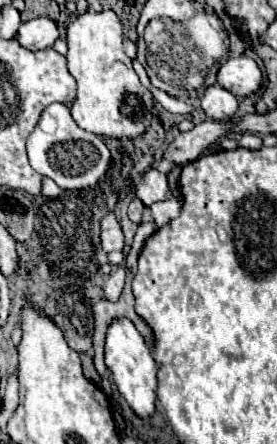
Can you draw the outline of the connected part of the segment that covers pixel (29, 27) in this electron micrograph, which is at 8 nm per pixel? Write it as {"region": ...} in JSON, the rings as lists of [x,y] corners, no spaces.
{"region":[[[48,17],[44,19],[30,19],[18,27],[16,41],[30,51],[40,51],[46,47],[52,47],[54,41],[58,39],[58,29],[56,23],[50,21]]]}

